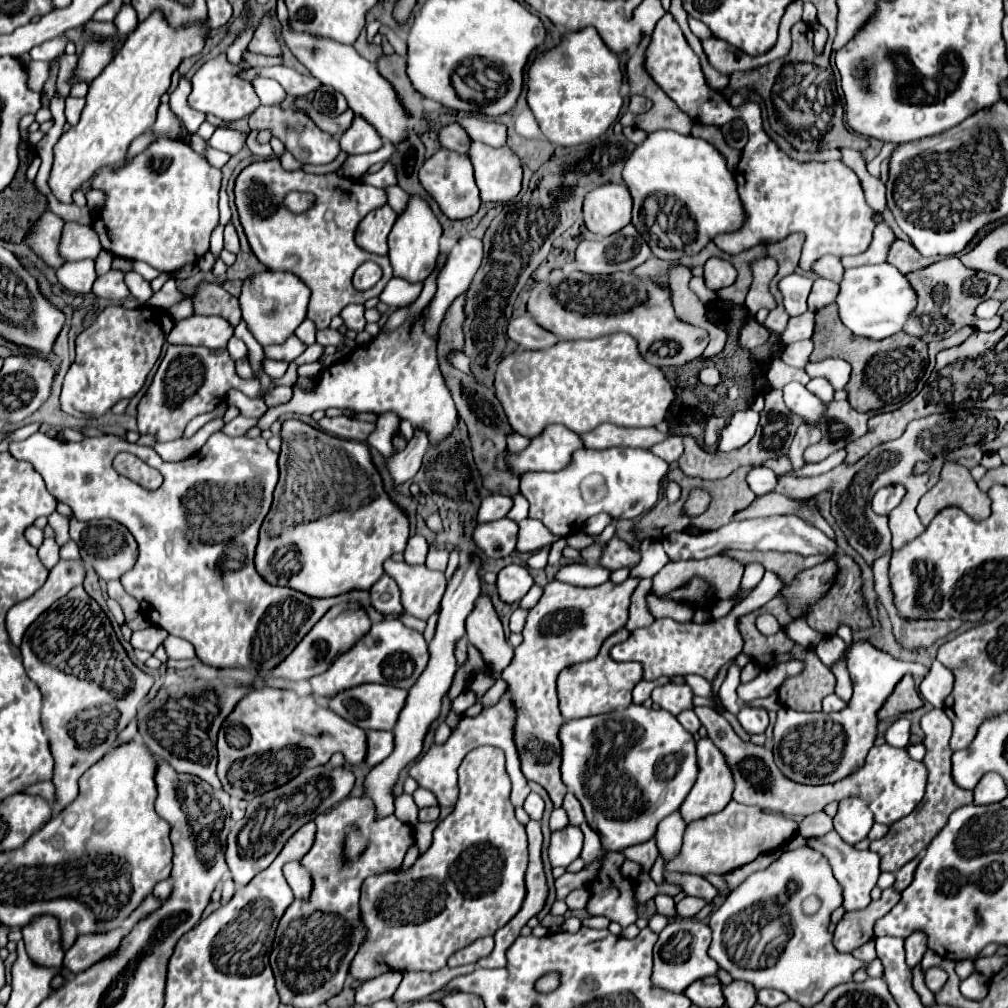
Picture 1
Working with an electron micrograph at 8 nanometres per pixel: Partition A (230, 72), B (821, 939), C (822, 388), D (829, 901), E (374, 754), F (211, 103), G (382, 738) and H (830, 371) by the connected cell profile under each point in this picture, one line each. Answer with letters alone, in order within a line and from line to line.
A F
B D
C
E G
H

